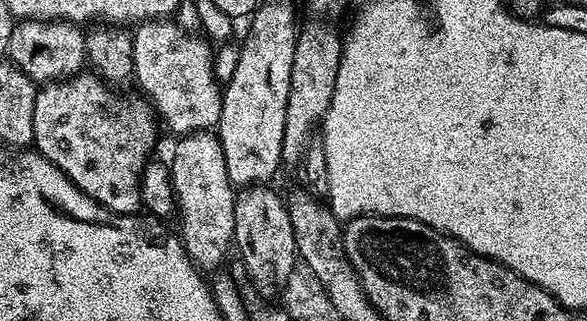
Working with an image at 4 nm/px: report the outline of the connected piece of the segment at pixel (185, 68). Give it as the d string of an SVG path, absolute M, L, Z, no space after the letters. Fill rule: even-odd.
M169 19L140 22L133 36L133 79L155 110L160 124L176 135L216 130L221 114L222 88L214 75L212 46L208 40L181 30Z

